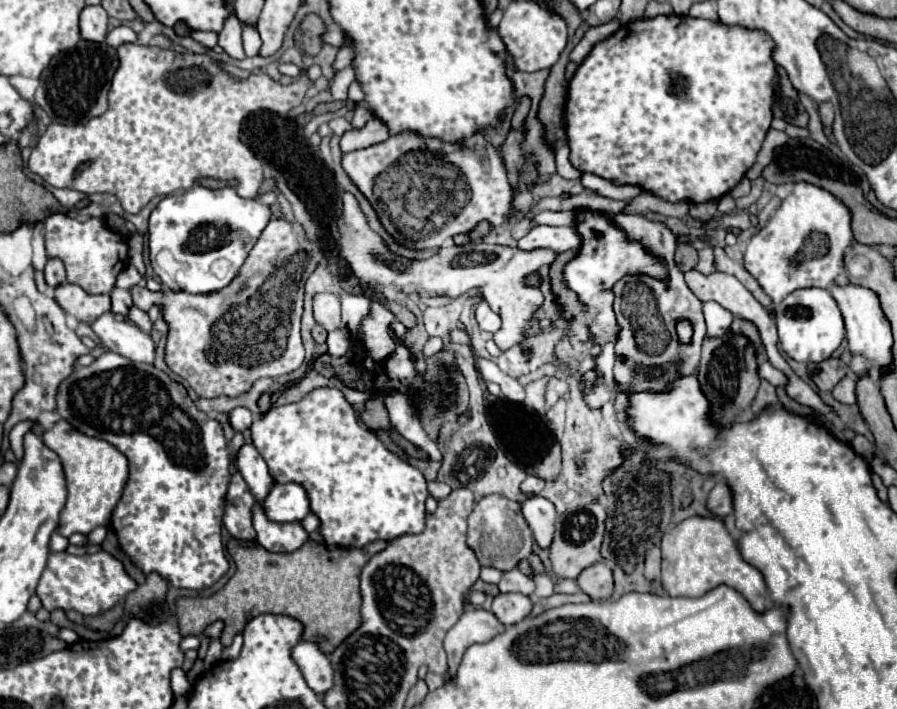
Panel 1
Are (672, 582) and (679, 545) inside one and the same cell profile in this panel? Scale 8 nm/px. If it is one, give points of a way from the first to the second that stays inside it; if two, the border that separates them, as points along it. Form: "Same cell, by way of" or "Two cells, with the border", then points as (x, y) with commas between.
Same cell, by way of (670, 572)

